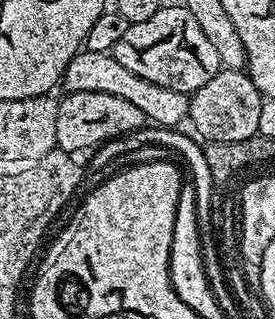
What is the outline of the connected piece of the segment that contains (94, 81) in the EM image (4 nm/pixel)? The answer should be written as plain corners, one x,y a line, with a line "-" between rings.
81,49
70,60
70,64
64,70
62,79
63,89
67,93
74,92
106,92
110,96
119,96
122,100
129,101
136,108
142,108
145,119
149,123
157,122
160,128
176,128
180,121
189,117
189,95
178,92
174,88
162,88
162,84
152,84
150,80
144,80
142,76
136,76
134,72
123,64
118,64
110,52
90,52

